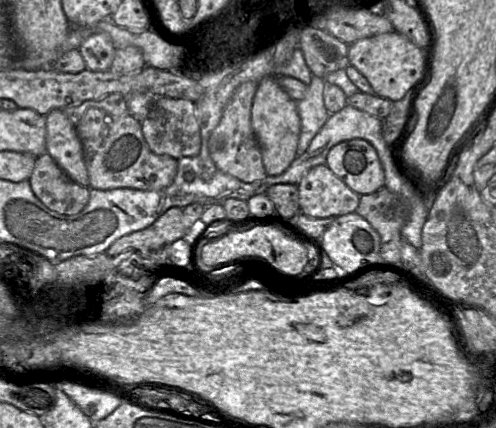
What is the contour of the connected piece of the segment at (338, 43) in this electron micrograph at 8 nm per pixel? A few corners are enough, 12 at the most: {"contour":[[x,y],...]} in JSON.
{"contour":[[312,25],[299,47],[324,79],[349,65],[349,45]]}

